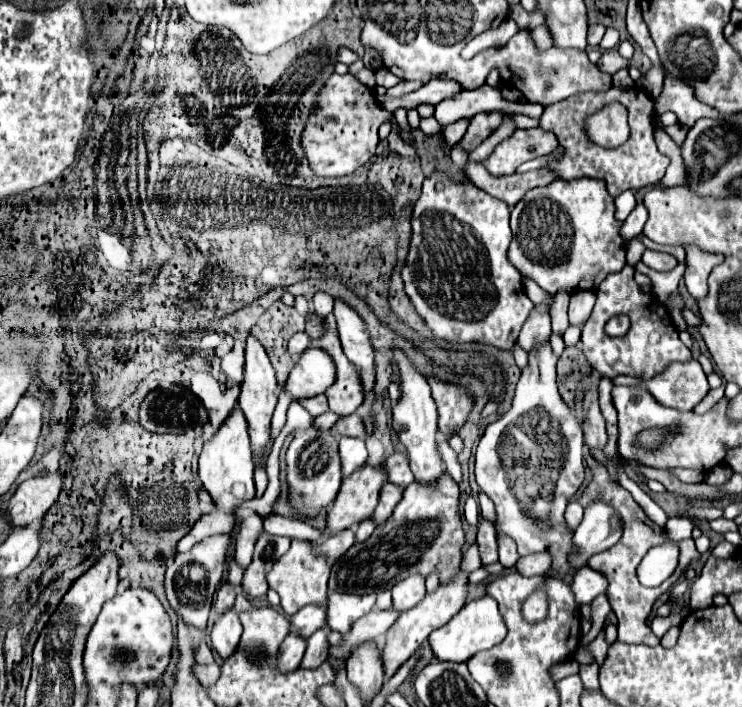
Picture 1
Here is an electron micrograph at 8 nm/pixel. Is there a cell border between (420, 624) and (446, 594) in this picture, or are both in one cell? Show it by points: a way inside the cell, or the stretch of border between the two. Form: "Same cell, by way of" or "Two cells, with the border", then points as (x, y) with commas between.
Same cell, by way of (437, 611)

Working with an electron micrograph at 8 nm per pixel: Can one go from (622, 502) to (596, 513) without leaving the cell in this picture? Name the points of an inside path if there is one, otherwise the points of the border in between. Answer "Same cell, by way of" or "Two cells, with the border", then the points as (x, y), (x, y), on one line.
Two cells, with the border (584, 509), (587, 509), (587, 506), (594, 504), (596, 501), (603, 501), (605, 504), (611, 505), (619, 513), (621, 522), (623, 523), (623, 532)

